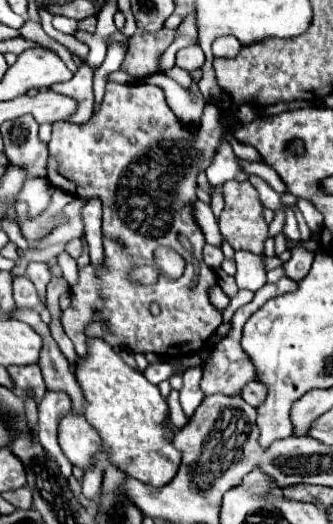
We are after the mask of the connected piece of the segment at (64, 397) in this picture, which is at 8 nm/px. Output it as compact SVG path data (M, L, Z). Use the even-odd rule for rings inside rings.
M47 389L47 393L43 395L43 399L39 403L39 425L37 425L37 437L39 437L41 445L45 447L45 451L49 451L57 459L61 473L65 477L71 475L73 465L67 461L67 457L63 455L63 451L57 443L57 423L69 409L71 409L71 399L67 393Z

